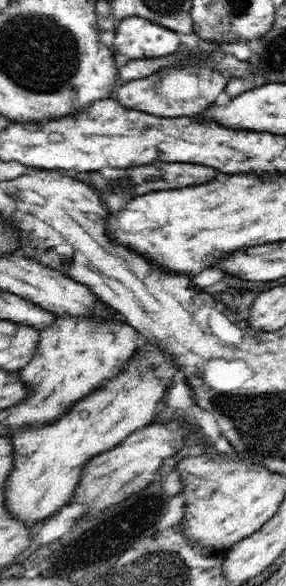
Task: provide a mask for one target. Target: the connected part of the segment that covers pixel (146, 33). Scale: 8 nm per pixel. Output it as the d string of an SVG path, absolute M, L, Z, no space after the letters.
M139 16L123 18L114 34L115 54L129 56L129 60L167 56L179 48L176 32Z

